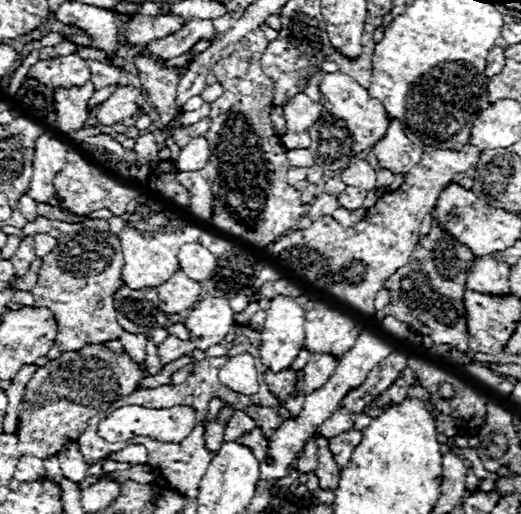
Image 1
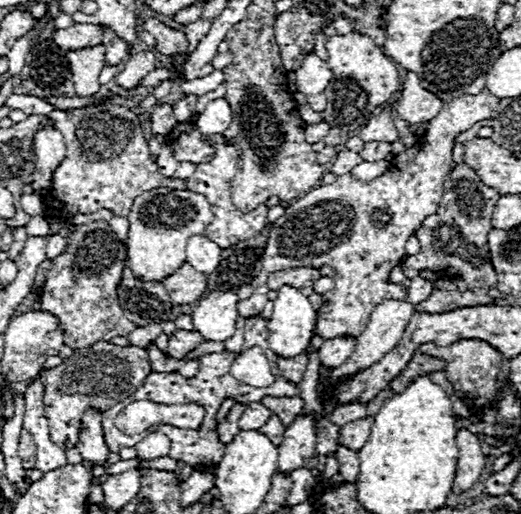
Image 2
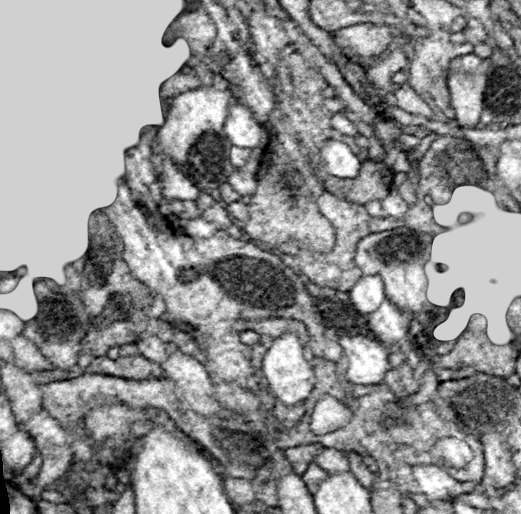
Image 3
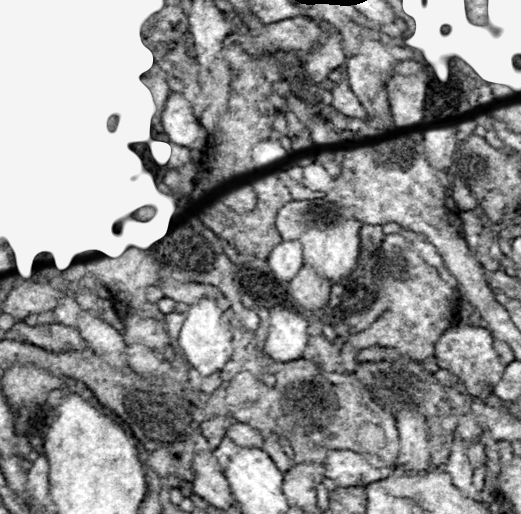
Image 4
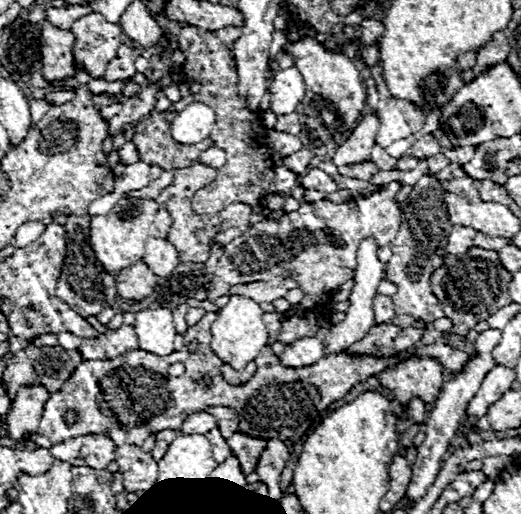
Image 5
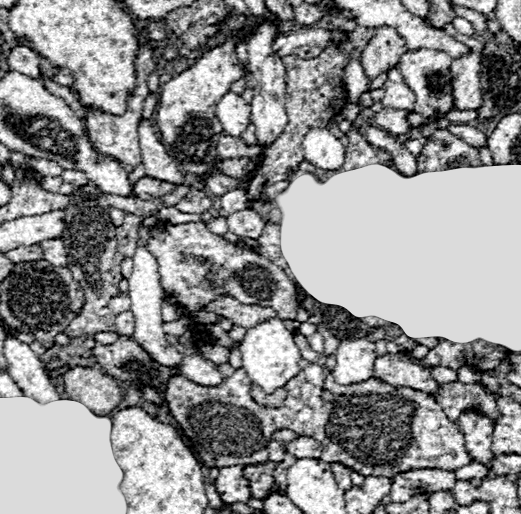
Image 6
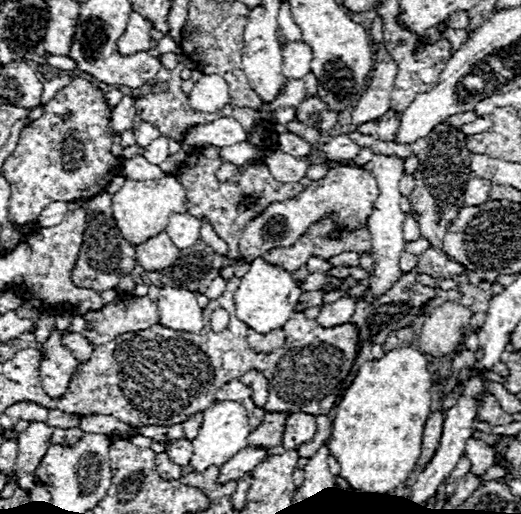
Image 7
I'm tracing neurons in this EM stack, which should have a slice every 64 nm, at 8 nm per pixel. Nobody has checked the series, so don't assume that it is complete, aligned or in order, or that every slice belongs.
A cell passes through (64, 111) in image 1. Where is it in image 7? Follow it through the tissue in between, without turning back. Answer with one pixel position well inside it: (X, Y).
(62, 10)

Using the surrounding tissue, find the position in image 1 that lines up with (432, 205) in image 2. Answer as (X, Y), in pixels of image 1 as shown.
(405, 257)

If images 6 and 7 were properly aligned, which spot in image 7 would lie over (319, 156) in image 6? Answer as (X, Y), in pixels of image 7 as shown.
(212, 103)

